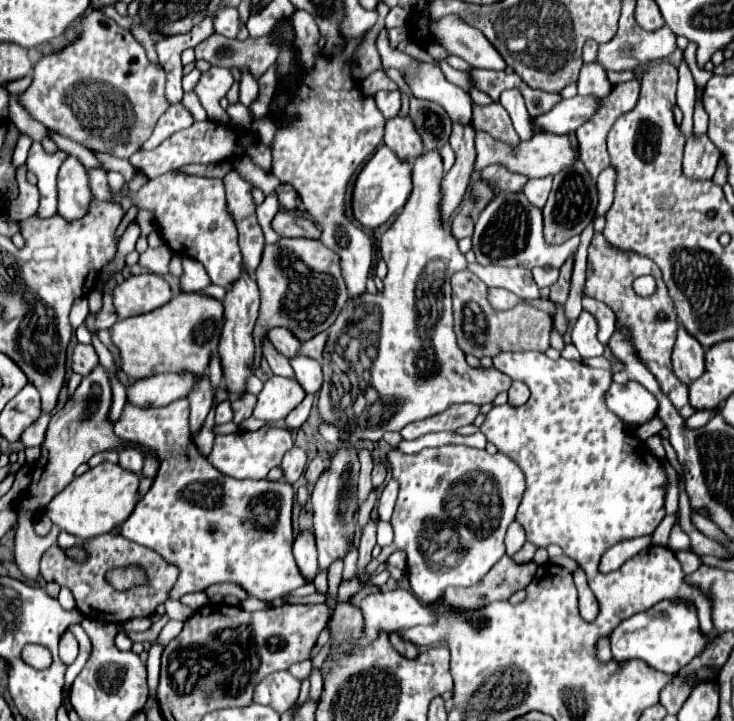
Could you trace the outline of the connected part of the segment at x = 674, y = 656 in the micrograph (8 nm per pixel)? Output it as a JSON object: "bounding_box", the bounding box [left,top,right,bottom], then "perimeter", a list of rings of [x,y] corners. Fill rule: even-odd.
{"bounding_box":[609,601,711,675],"perimeter":[[[661,601],[649,611],[621,621],[609,635],[615,661],[625,663],[631,659],[641,659],[649,667],[655,667],[667,675],[675,675],[681,667],[685,667],[695,655],[699,655],[699,651],[703,651],[709,639],[711,637],[699,631],[697,611],[689,601]]]}

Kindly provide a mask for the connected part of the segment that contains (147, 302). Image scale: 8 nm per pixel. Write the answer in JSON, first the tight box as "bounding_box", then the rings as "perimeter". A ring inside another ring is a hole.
{"bounding_box":[113,273,173,319],"perimeter":[[[155,273],[127,277],[113,289],[113,305],[119,319],[149,313],[173,297],[169,283]]]}

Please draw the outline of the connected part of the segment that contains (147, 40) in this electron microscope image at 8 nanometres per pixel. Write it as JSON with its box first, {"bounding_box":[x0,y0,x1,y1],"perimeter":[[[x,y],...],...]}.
{"bounding_box":[131,25,160,65],"perimeter":[[[143,25],[134,26],[131,29],[131,33],[135,37],[135,39],[137,39],[137,41],[139,41],[139,43],[143,45],[150,61],[156,65],[159,65],[160,63],[155,48],[155,42],[151,37],[151,33],[146,30]]]}

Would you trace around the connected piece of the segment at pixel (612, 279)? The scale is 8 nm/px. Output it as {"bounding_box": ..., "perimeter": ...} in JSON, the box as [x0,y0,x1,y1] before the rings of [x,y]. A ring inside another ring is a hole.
{"bounding_box":[583,233,695,419],"perimeter":[[[595,233],[593,241],[589,245],[587,281],[583,287],[583,295],[593,297],[613,309],[613,313],[617,317],[615,325],[619,329],[629,331],[629,337],[631,337],[631,343],[633,343],[633,349],[639,357],[639,361],[655,375],[661,391],[671,399],[671,403],[675,405],[679,415],[685,419],[691,417],[695,413],[695,409],[689,407],[687,385],[679,383],[679,379],[675,379],[675,375],[671,375],[671,351],[675,345],[679,321],[677,321],[677,313],[673,307],[673,299],[667,293],[667,287],[663,283],[659,267],[655,263],[651,263],[651,259],[647,259],[647,257],[613,251],[613,247],[609,247],[607,241],[603,239],[603,233]],[[641,275],[651,275],[657,283],[655,293],[651,297],[639,297],[633,291],[633,281]]]}

